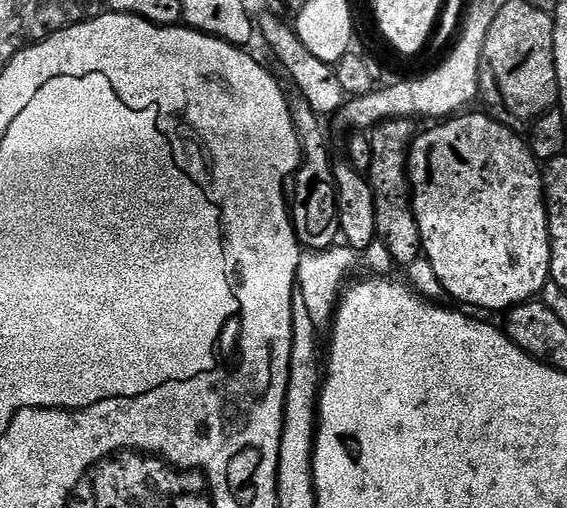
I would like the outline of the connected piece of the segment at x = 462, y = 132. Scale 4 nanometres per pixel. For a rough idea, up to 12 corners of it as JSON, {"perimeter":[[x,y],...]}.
{"perimeter":[[463,112],[407,151],[422,257],[464,307],[551,276],[540,163]]}

